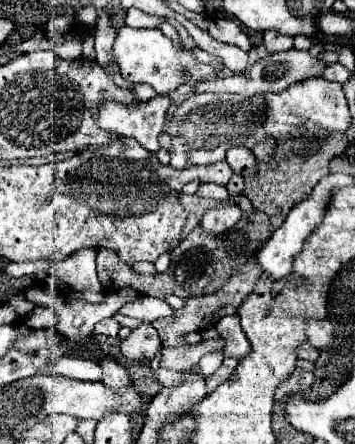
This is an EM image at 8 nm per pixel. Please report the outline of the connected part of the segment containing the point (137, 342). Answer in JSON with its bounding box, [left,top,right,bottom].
[120,324,162,362]

